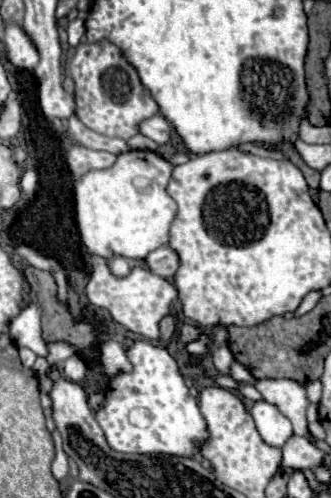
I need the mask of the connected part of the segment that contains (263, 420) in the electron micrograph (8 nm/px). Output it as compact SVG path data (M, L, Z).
M257 400L251 408L251 414L255 418L255 426L257 426L261 438L267 444L281 448L293 436L293 426L291 426L289 418L285 418L277 410L277 406L273 406L265 400Z

